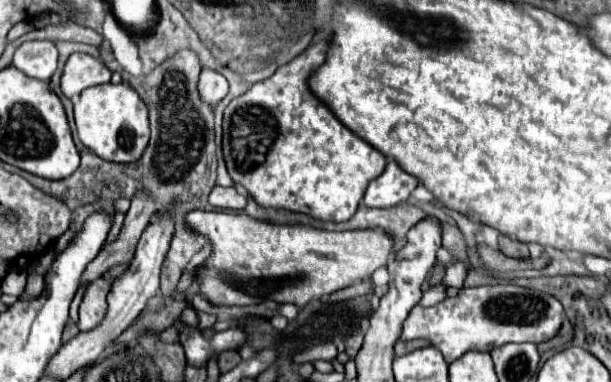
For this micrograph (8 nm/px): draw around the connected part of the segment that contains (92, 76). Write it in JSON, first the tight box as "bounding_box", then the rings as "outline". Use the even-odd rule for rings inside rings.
{"bounding_box":[60,53,112,101],"outline":[[[72,53],[66,61],[60,87],[68,99],[76,101],[84,89],[108,83],[110,77],[112,71],[100,57],[92,57],[88,53]]]}

